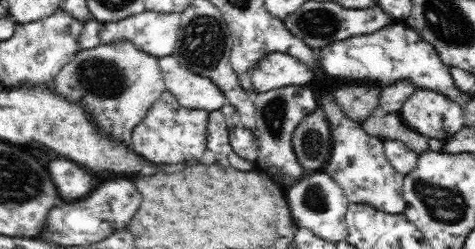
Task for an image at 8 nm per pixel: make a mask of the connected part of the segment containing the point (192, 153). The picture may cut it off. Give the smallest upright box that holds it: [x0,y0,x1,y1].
[132,90,208,164]

